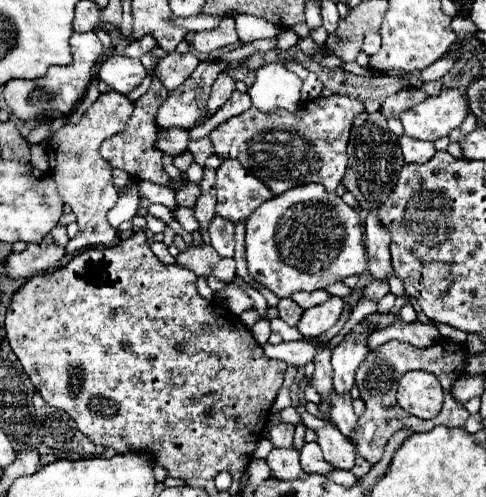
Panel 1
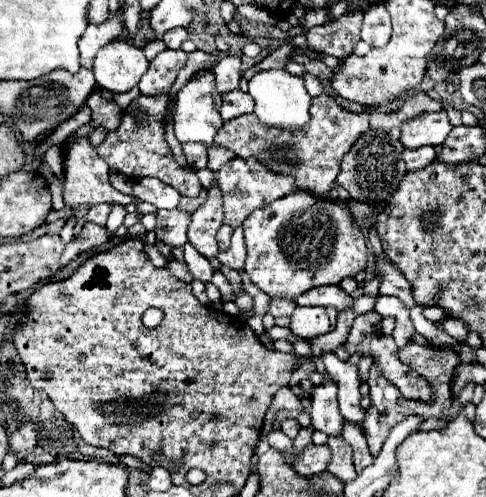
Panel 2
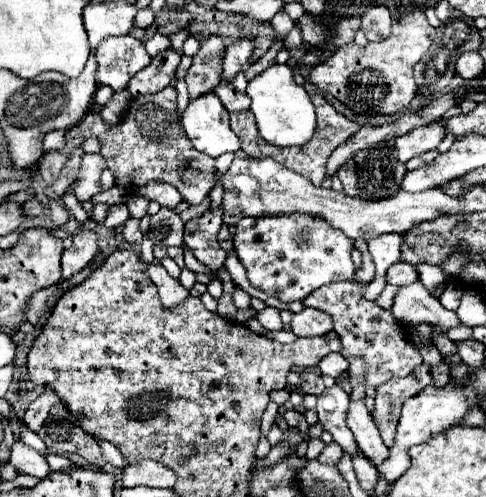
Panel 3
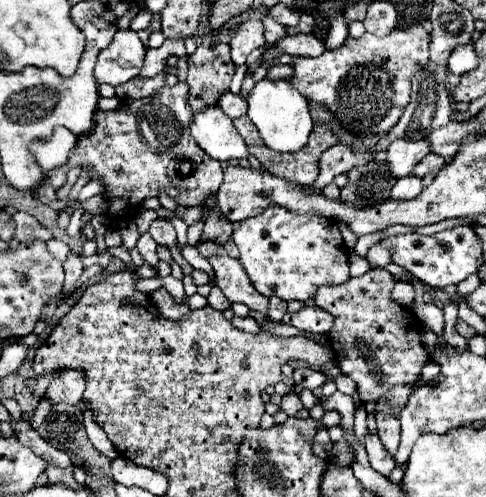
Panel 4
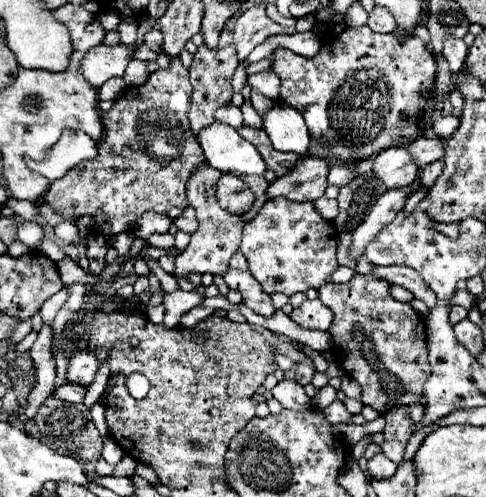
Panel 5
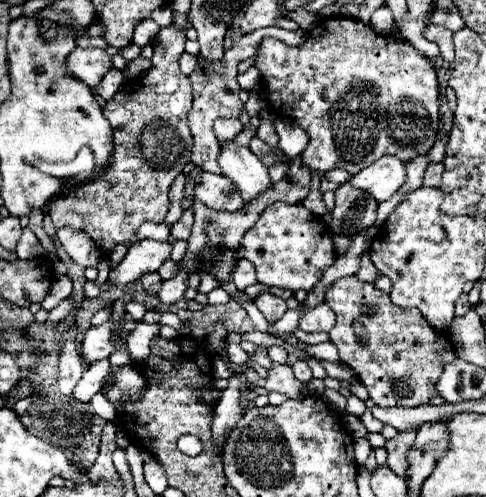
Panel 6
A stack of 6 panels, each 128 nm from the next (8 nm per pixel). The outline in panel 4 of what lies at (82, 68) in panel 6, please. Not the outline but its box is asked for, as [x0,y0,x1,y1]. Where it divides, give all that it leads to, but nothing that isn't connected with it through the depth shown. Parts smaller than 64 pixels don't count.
[94,30,146,86]

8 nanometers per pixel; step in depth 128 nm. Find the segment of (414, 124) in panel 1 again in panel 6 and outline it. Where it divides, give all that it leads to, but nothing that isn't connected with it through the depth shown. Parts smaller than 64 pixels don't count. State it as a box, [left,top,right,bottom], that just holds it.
[350,156,406,202]

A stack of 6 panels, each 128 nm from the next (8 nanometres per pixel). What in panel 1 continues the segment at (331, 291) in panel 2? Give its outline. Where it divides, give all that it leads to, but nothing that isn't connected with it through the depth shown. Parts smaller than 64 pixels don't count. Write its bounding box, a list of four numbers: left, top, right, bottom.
[292,290,330,310]

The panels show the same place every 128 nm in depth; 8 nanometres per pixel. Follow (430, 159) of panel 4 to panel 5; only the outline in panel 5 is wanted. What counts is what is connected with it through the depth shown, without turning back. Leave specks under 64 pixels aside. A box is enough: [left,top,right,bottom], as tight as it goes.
[420,160,444,188]

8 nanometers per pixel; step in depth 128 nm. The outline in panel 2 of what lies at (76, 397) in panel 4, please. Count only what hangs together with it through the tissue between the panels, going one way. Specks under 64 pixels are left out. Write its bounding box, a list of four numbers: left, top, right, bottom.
[10,424,36,462]

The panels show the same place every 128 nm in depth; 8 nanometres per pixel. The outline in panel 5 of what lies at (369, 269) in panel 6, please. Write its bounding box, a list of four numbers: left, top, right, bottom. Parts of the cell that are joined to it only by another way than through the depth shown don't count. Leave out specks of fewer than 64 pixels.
[372,266,436,308]

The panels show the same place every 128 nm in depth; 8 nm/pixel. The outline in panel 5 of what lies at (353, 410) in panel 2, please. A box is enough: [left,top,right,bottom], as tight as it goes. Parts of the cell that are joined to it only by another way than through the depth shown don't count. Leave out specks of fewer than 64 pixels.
[368,452,396,478]

